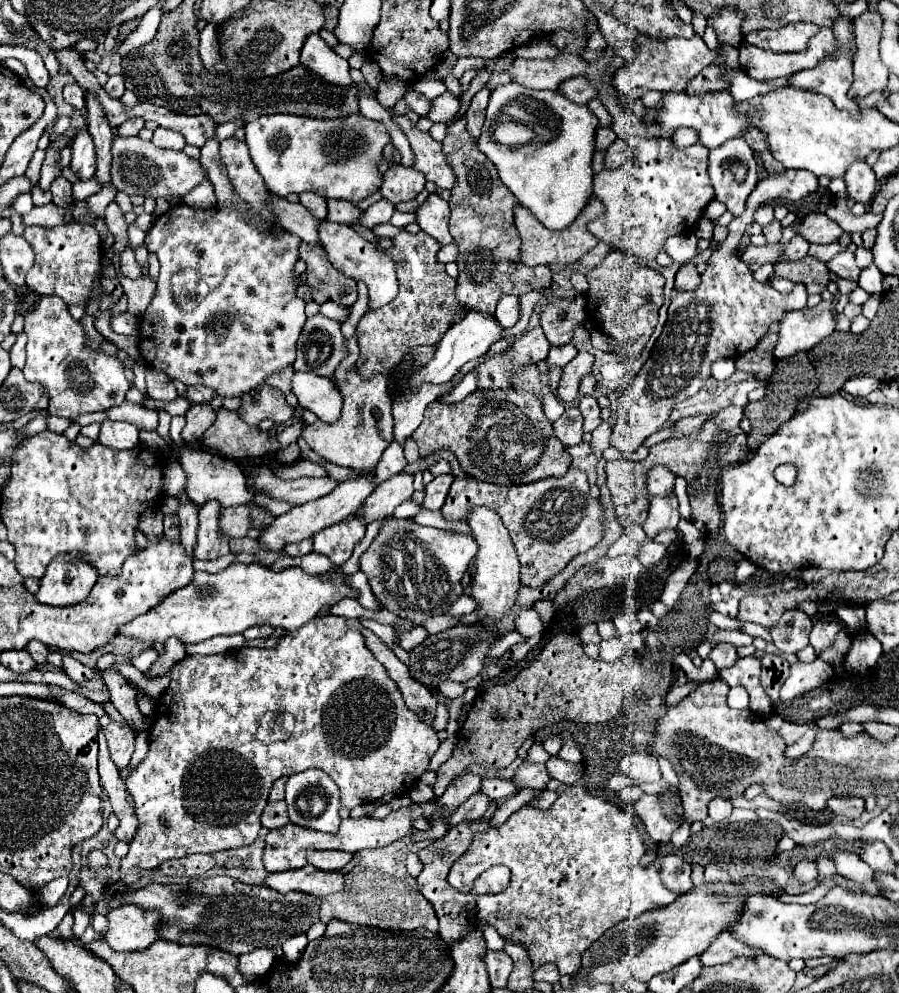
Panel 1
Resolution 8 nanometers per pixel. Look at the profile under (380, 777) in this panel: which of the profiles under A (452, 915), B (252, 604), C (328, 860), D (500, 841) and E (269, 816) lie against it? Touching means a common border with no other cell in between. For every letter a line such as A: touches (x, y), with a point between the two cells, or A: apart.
A: apart
B: touches (303, 623)
C: apart
D: apart
E: touches (262, 813)

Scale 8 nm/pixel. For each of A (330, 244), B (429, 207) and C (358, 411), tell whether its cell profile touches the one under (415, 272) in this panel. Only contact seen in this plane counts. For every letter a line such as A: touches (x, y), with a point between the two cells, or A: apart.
A: touches (396, 280)
B: touches (432, 237)
C: touches (370, 376)

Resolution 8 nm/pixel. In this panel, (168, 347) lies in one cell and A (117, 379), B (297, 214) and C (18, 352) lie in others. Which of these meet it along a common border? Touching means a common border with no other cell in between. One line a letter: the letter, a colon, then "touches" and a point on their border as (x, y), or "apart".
A: apart
B: touches (294, 233)
C: apart

